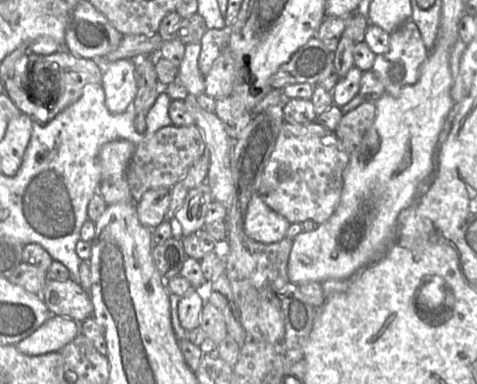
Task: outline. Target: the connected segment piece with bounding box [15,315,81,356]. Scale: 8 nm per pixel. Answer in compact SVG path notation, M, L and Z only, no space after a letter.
M52 315L15 346L22 354L29 356L56 352L79 334L79 324L71 318Z

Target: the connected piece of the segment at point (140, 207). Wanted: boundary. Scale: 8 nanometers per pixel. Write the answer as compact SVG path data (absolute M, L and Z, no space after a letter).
M160 188L145 192L136 204L138 218L142 225L154 229L167 220L171 190Z

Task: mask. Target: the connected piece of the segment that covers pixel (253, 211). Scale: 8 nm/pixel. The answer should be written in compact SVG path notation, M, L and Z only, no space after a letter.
M258 195L248 205L244 219L244 231L253 240L271 244L285 238L290 222L272 210Z

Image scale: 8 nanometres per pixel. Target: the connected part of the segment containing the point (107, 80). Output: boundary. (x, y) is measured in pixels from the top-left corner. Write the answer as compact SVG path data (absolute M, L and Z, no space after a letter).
M119 59L106 63L103 66L101 85L105 91L105 104L108 110L113 114L125 112L133 105L138 90L133 59Z

